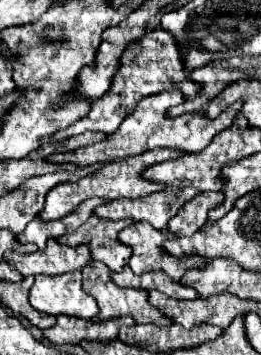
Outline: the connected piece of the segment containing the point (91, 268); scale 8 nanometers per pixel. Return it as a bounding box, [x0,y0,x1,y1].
[83,261,171,327]

